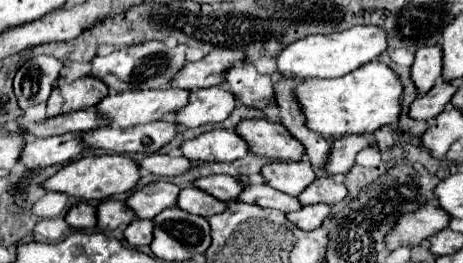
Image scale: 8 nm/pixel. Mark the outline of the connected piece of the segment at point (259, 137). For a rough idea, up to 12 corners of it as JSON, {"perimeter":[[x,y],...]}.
{"perimeter":[[243,120],[253,154],[301,160],[305,148],[281,122]]}

